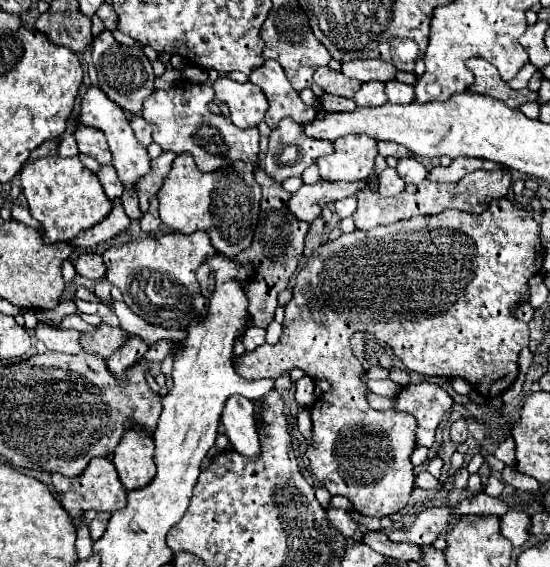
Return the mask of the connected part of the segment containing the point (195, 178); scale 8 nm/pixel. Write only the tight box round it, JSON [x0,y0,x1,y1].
[158,153,260,259]

